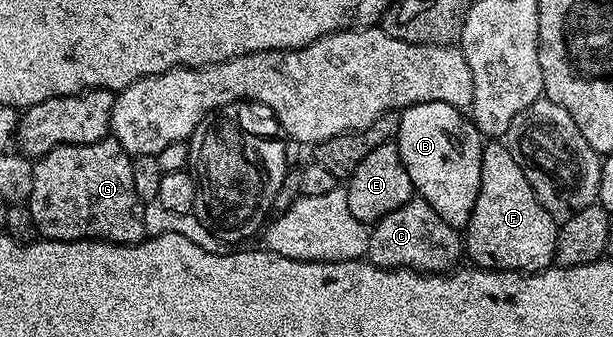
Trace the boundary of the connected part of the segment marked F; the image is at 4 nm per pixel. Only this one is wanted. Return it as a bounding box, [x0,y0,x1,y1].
[463,141,557,271]

